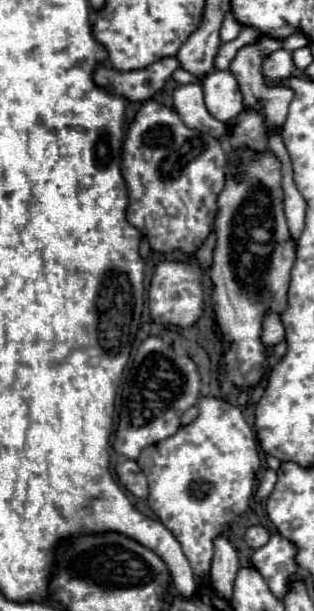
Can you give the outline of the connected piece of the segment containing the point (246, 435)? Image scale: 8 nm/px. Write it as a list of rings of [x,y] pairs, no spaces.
[[[200,398],[198,410],[200,414],[192,424],[180,426],[180,430],[174,436],[144,448],[138,458],[138,464],[144,470],[150,486],[148,506],[156,512],[160,522],[180,542],[182,552],[194,570],[196,584],[198,588],[202,588],[210,584],[208,574],[214,556],[214,538],[220,536],[236,516],[248,510],[254,492],[256,470],[260,468],[260,456],[258,456],[258,444],[254,432],[246,424],[242,410],[238,406],[232,406],[230,402],[220,398]]]

